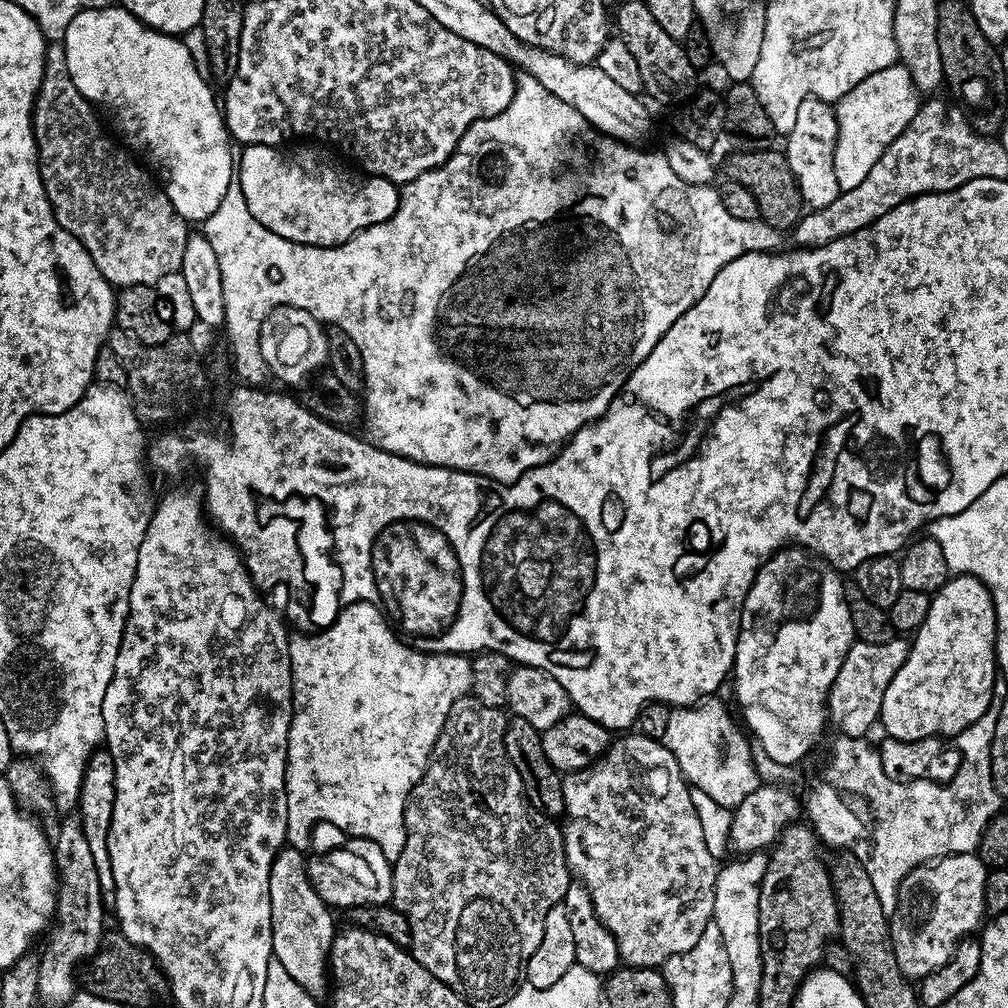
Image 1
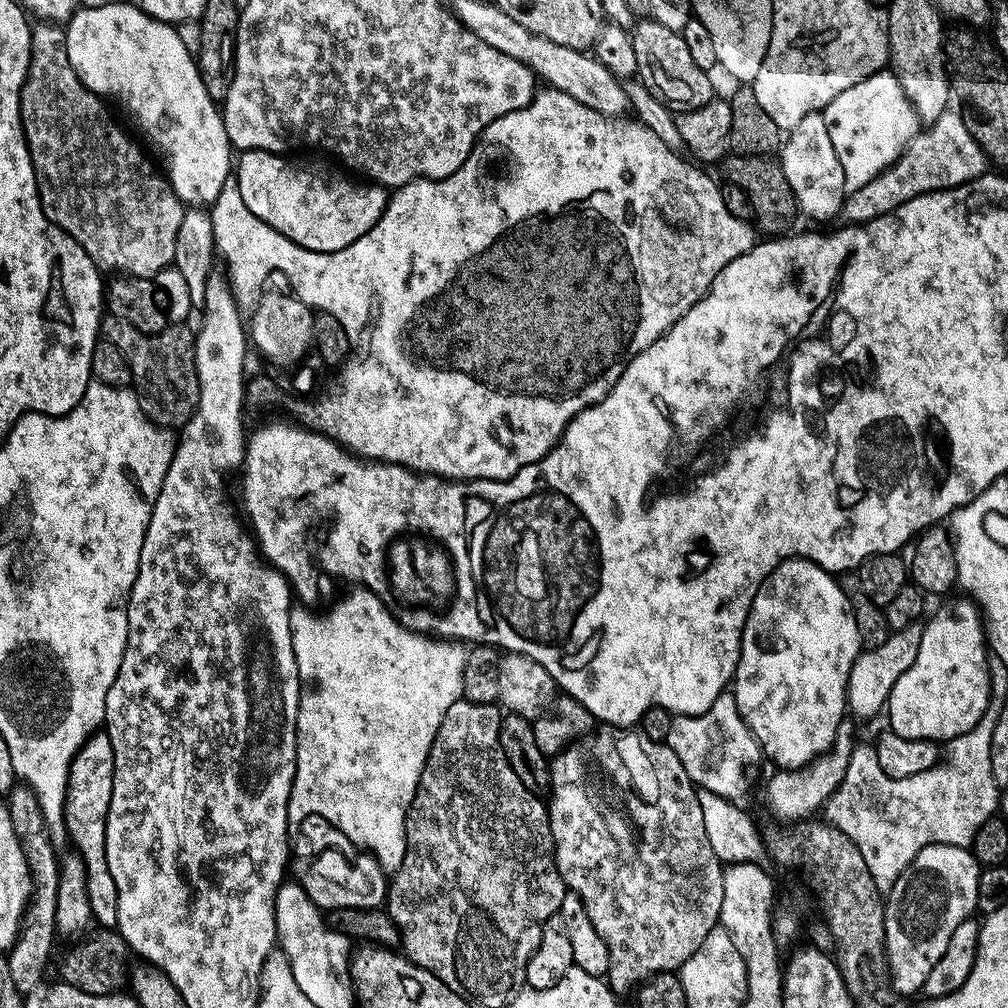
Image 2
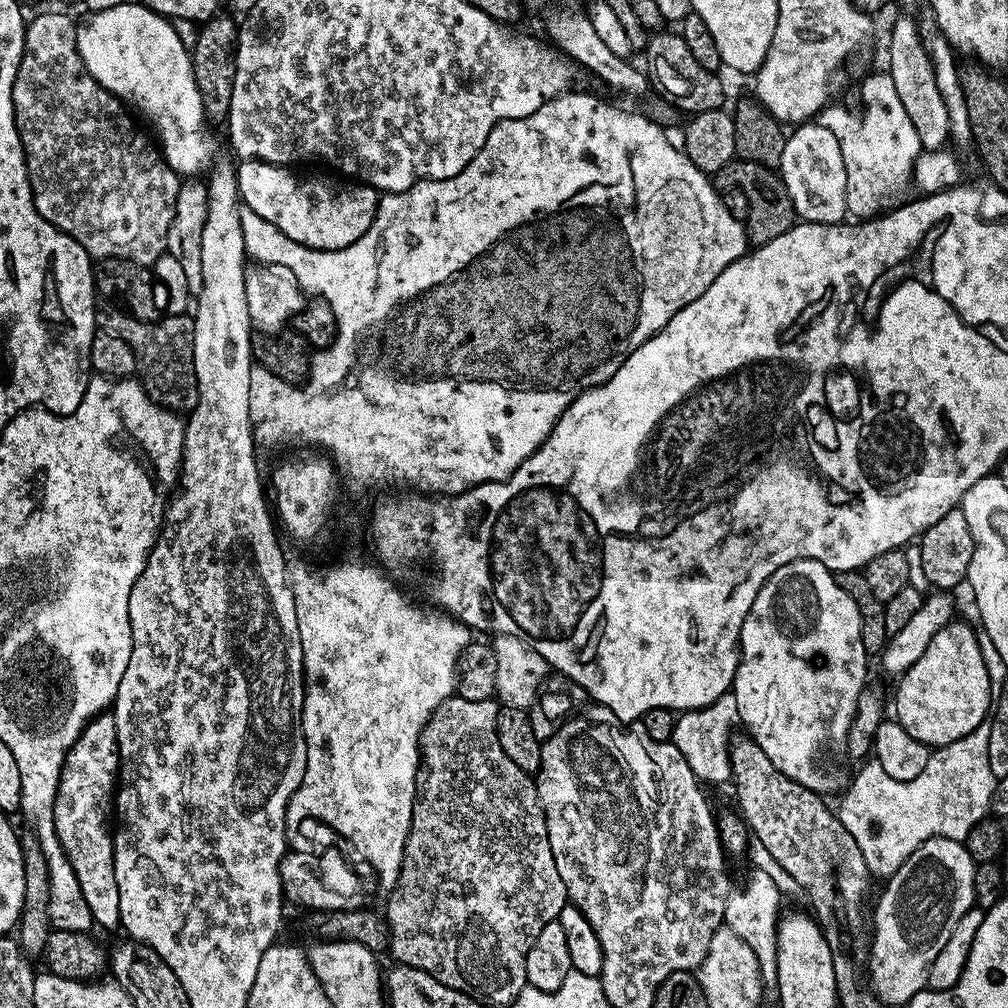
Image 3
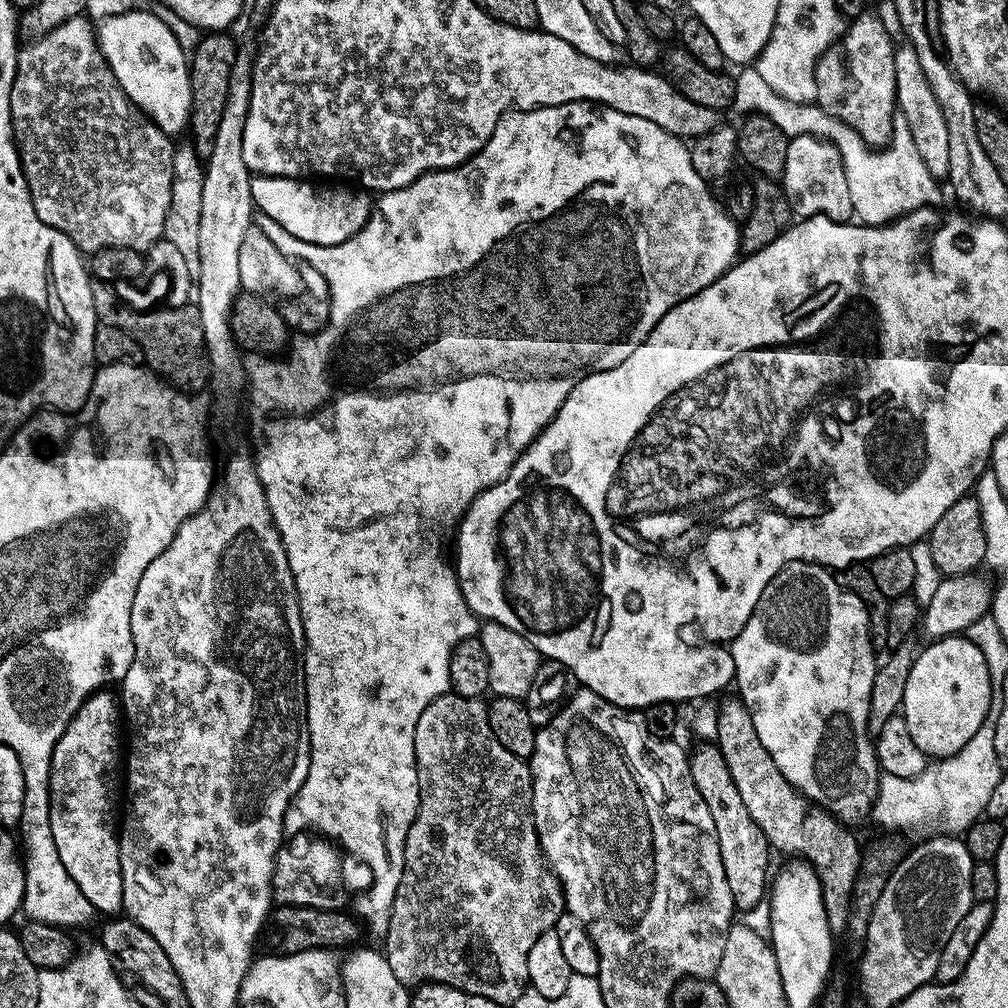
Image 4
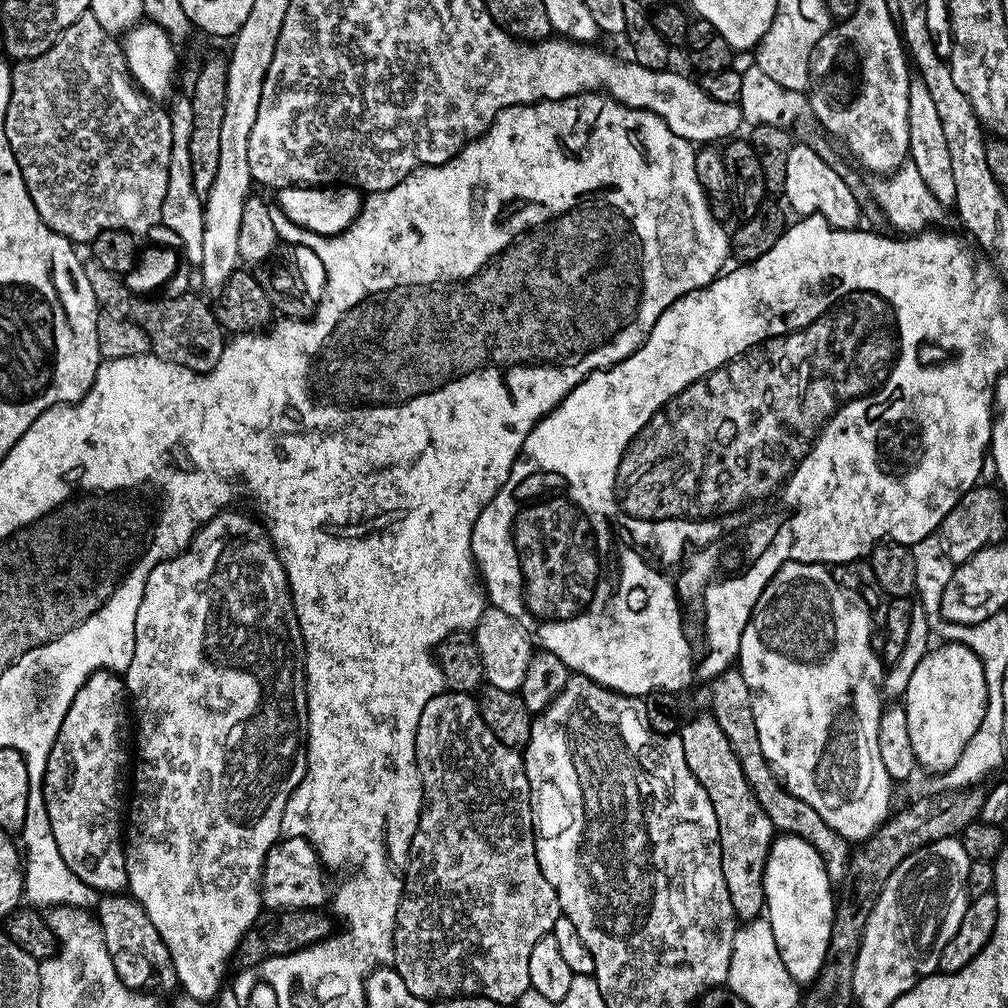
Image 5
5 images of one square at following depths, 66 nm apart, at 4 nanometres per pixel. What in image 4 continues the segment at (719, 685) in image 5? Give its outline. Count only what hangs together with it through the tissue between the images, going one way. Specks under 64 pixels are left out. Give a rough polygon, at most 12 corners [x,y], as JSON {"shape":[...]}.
{"shape":[[743,700],[714,743],[769,845],[814,869],[830,930],[848,927],[855,834],[774,766]]}

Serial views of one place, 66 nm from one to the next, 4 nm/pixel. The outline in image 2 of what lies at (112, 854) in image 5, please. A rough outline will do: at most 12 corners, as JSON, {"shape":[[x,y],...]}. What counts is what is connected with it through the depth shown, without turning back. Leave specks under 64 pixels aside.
{"shape":[[88,737],[64,803],[71,847],[86,866],[92,919],[116,928],[106,863],[114,746]]}

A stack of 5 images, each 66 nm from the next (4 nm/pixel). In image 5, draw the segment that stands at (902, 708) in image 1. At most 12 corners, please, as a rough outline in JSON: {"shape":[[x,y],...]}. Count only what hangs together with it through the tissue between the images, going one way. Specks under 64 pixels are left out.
{"shape":[[944,642],[902,697],[916,763],[949,772],[988,701],[978,654]]}

